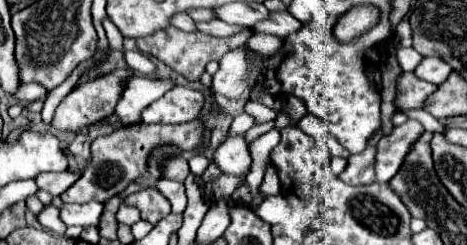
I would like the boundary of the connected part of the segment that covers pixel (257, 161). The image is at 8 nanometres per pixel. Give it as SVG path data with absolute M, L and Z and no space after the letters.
M270 130L270 132L258 136L256 140L252 140L250 146L248 146L248 152L252 156L252 166L250 166L250 174L246 176L246 180L248 180L248 184L252 188L252 194L254 194L254 202L250 206L252 210L256 208L256 202L260 202L260 198L264 198L258 192L258 186L260 186L260 182L264 178L264 172L266 172L268 164L270 164L270 152L278 142L280 142L280 132Z

